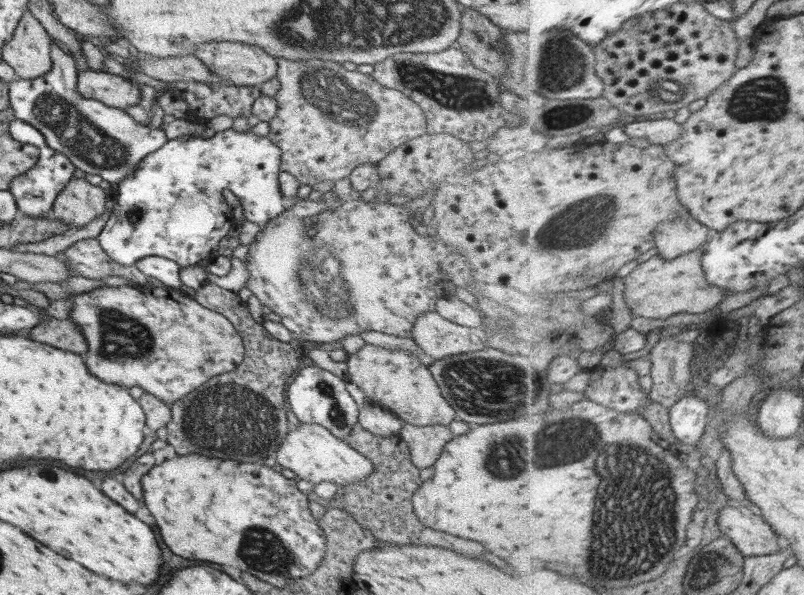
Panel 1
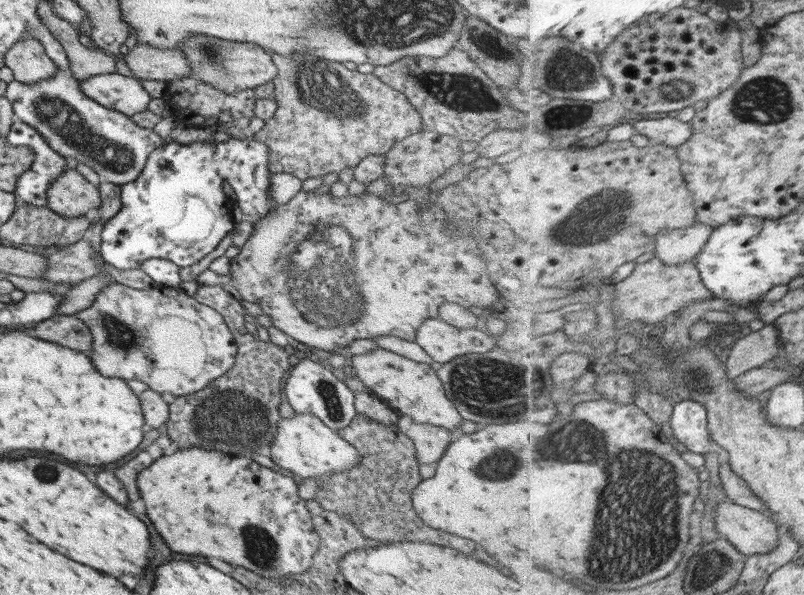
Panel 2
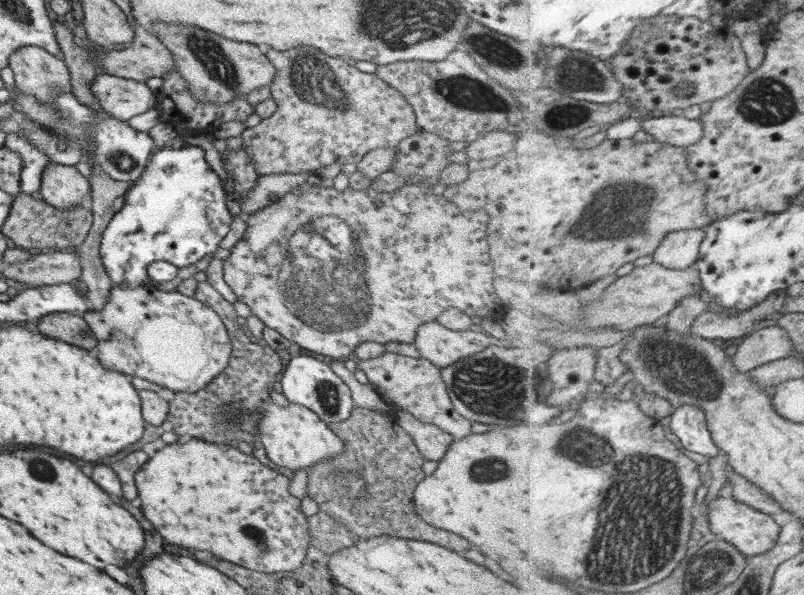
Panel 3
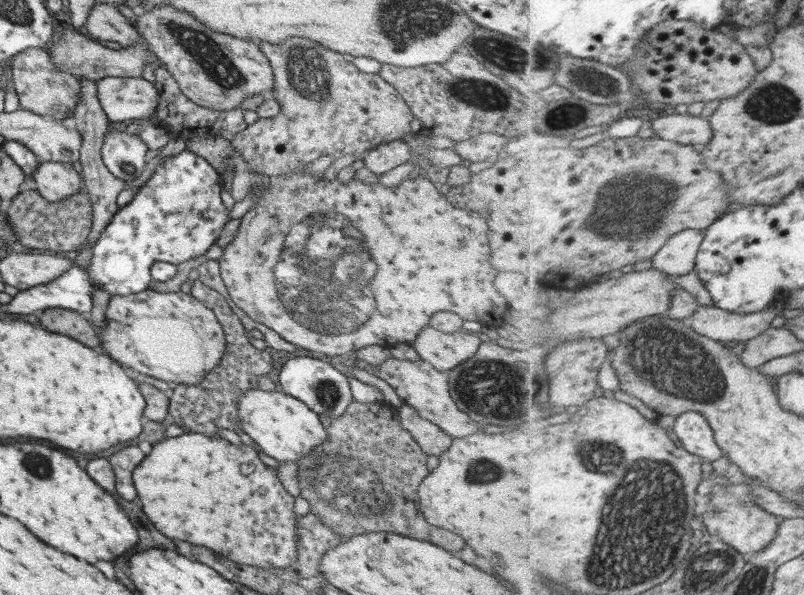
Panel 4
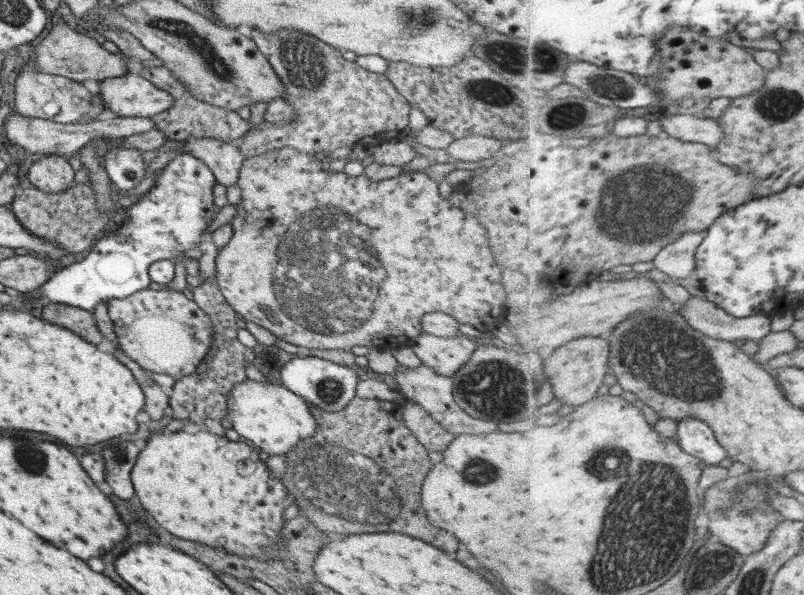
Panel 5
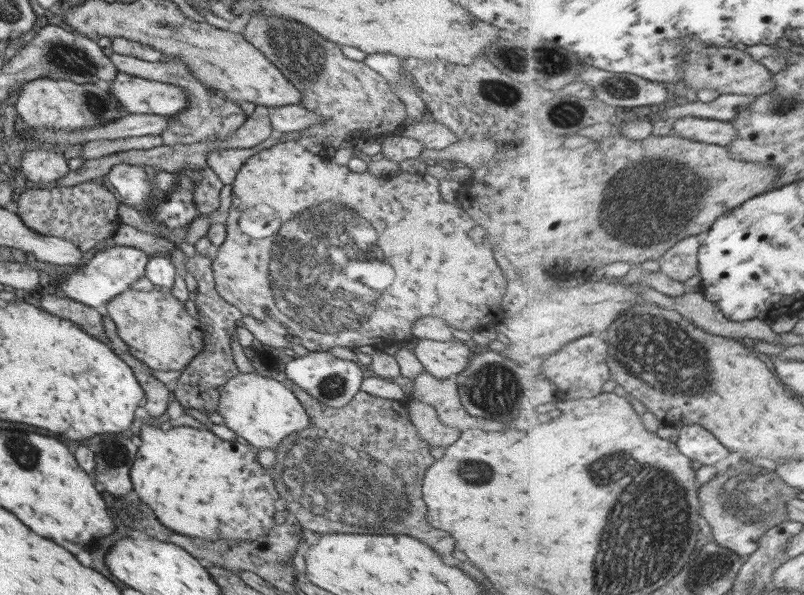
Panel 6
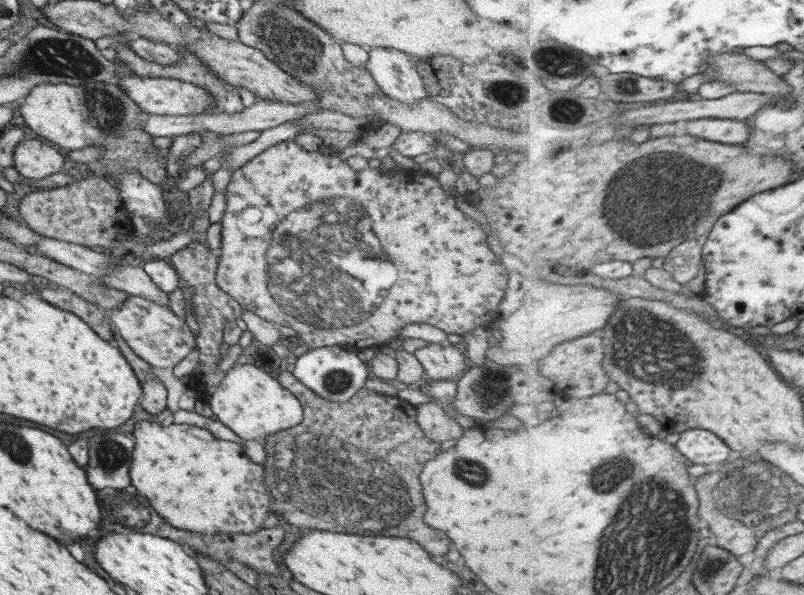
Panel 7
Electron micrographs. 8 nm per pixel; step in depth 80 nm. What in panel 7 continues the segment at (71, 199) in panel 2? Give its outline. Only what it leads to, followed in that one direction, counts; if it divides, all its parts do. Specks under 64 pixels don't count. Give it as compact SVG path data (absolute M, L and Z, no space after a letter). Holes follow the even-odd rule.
M37 139L21 141L14 146L12 166L20 176L33 180L66 169L63 155L48 142Z

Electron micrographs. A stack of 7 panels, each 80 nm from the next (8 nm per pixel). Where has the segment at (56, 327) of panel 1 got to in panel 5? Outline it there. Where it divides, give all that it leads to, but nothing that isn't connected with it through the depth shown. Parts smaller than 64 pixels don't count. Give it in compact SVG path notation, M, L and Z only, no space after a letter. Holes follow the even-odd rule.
M50 302L43 306L39 314L40 318L47 320L49 324L62 326L93 345L101 342L103 336L97 330L92 311Z

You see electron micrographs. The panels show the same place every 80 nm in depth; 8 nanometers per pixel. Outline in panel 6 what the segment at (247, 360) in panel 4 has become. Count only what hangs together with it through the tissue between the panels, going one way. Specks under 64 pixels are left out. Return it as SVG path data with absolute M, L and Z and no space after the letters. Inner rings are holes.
M195 249L193 257L184 257L185 272L189 273L197 284L196 293L192 295L194 305L201 320L202 350L199 351L175 380L175 389L172 392L173 400L182 408L193 408L199 412L213 412L217 408L220 387L227 380L235 376L238 371L233 363L233 352L229 346L229 337L234 330L235 320L243 316L228 302L218 296L214 289L214 280L211 269L212 260L207 259Z

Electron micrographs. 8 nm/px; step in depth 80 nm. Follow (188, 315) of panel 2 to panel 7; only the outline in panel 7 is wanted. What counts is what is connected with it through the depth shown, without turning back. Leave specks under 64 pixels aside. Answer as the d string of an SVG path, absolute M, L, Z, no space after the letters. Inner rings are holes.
M127 294L126 299L109 316L118 336L149 366L173 368L180 360L193 356L196 338L185 321L180 320L169 307Z

